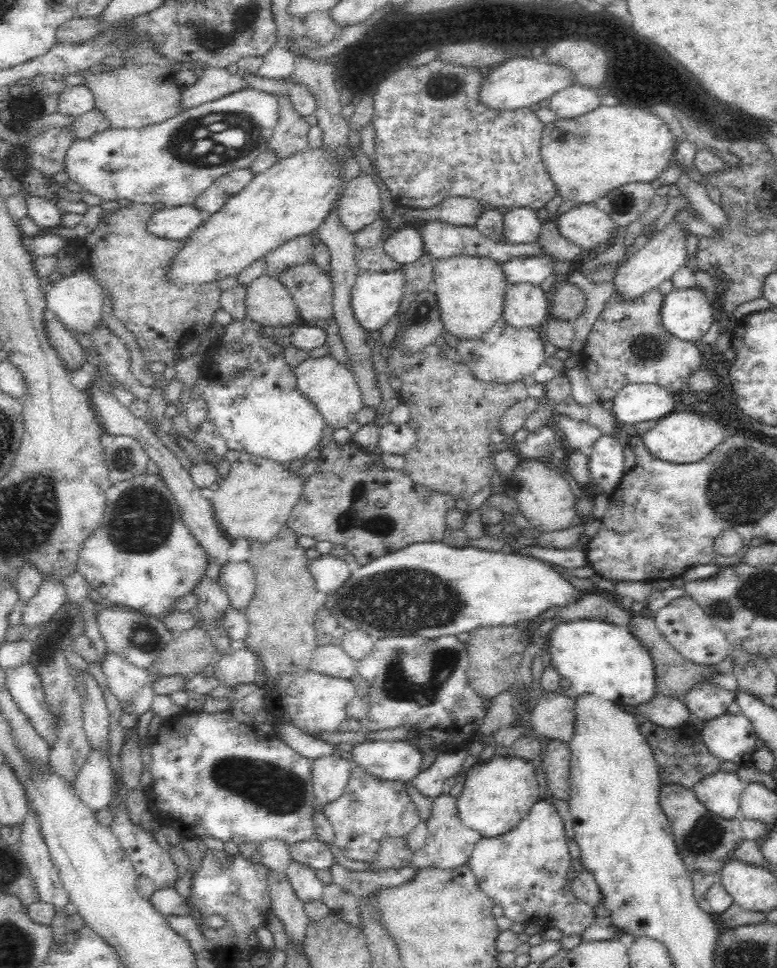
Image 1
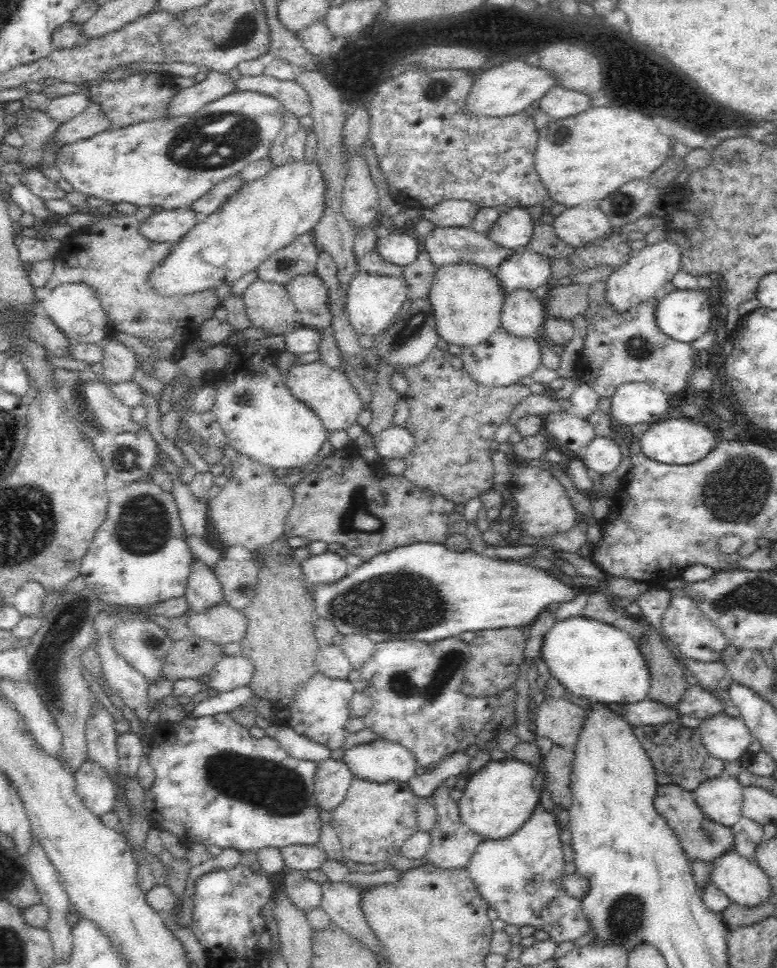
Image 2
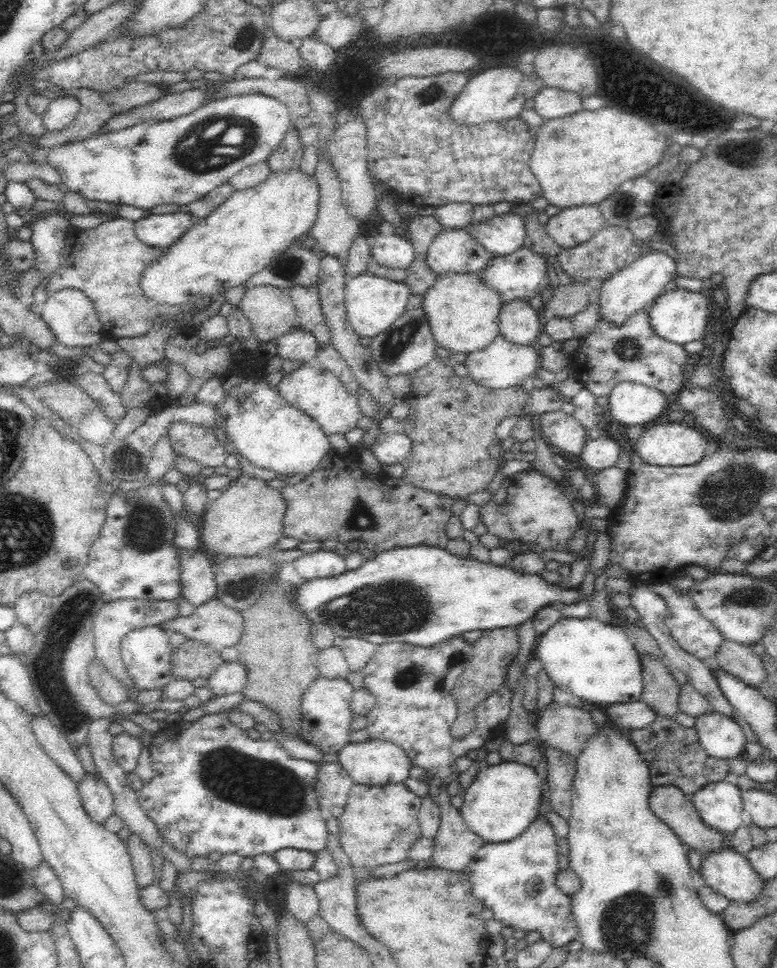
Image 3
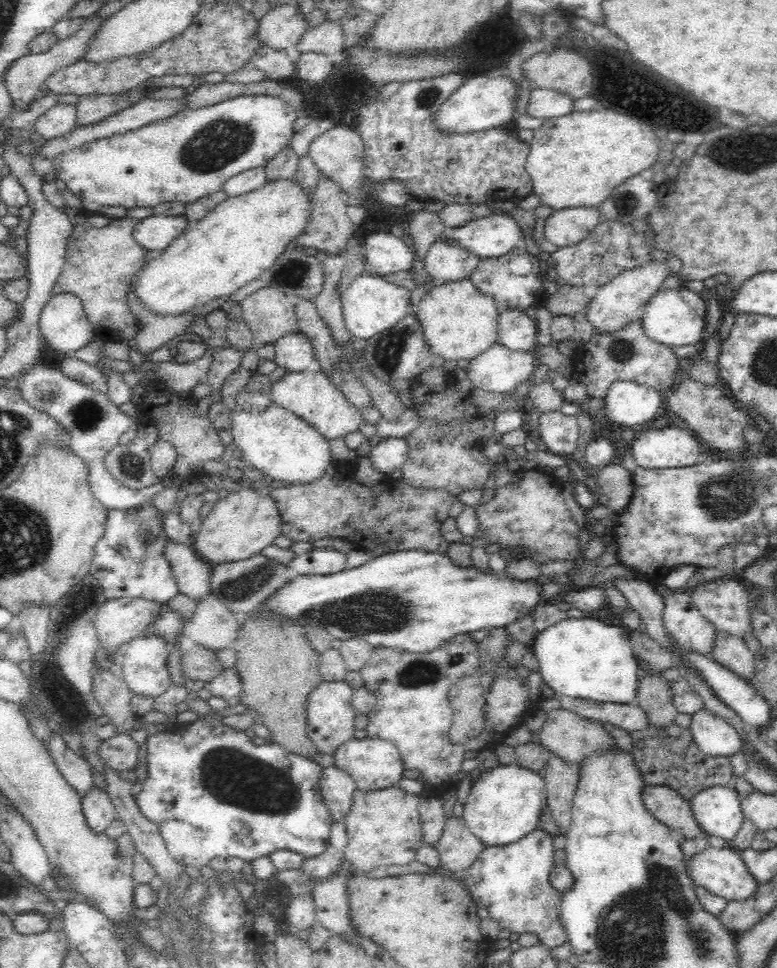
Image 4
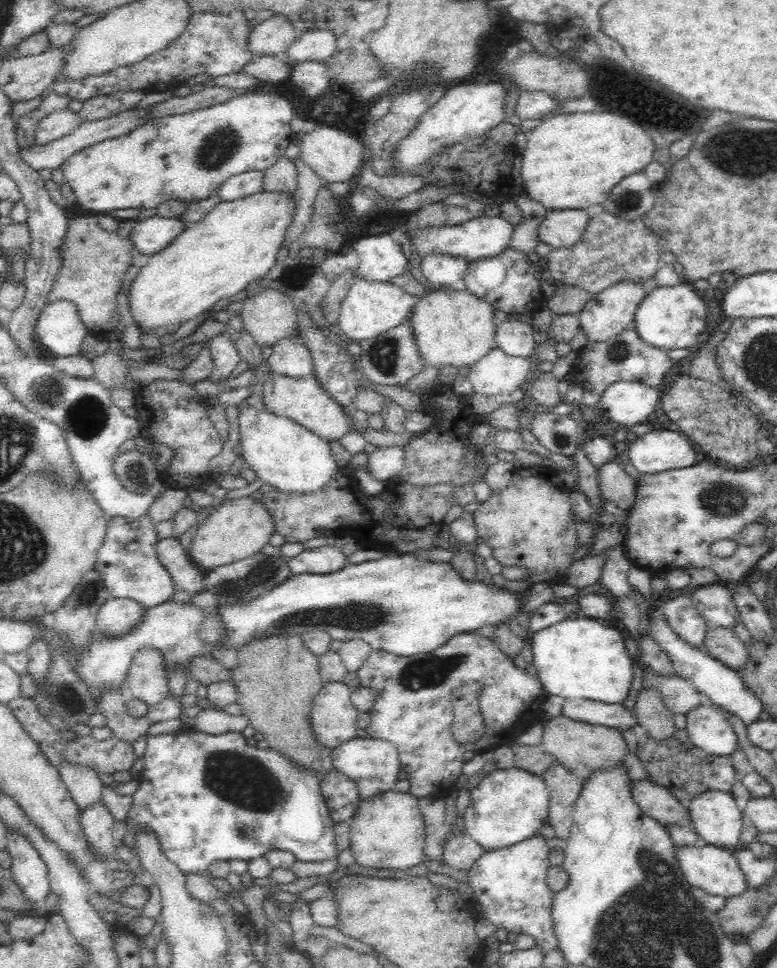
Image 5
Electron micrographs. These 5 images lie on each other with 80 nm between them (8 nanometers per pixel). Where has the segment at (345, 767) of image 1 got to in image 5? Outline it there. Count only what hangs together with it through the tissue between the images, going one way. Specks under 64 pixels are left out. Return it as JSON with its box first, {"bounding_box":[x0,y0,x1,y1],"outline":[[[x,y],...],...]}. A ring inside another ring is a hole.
{"bounding_box":[320,769,359,824],"outline":[[[334,769],[320,781],[320,788],[334,824],[349,822],[359,803],[356,783]]]}

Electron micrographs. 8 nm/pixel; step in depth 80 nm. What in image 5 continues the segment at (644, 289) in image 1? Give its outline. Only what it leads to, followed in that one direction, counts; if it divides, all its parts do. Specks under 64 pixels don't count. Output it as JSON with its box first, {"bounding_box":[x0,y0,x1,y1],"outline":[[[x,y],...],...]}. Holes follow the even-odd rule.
{"bounding_box":[575,280,646,344],"outline":[[[630,280],[616,283],[605,291],[592,295],[584,308],[575,314],[579,329],[586,333],[586,339],[588,339],[586,344],[606,342],[622,331],[634,328],[634,314],[644,296],[646,296],[646,292],[644,292],[642,283],[634,283]]]}

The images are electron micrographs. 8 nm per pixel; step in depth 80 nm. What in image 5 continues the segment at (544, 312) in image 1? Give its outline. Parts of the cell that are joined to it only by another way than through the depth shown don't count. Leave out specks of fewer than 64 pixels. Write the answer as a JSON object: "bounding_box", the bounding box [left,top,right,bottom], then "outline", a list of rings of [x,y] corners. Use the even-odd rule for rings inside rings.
{"bounding_box":[495,320,538,357],"outline":[[[512,320],[496,325],[495,346],[508,356],[530,357],[538,344],[537,330],[531,324]]]}

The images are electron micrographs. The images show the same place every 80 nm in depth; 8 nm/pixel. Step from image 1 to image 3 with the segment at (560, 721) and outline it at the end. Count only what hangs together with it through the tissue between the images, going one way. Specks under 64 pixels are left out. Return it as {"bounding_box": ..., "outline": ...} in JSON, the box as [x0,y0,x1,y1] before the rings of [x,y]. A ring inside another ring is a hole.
{"bounding_box":[535,701,599,756],"outline":[[[552,701],[535,726],[539,738],[561,753],[578,756],[599,727],[589,712]]]}

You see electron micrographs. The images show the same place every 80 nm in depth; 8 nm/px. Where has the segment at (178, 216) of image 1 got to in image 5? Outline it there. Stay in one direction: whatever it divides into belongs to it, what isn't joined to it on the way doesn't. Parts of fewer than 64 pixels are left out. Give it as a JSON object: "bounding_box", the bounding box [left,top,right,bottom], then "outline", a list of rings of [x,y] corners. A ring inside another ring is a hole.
{"bounding_box":[131,216,186,255],"outline":[[[152,216],[134,224],[131,242],[140,254],[152,255],[167,248],[186,228],[178,218]]]}

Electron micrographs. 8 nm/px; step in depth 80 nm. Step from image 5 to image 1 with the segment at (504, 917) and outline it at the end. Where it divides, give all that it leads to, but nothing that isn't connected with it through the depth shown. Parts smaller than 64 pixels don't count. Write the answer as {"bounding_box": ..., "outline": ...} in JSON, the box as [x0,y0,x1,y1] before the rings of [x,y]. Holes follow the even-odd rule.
{"bounding_box":[467,798,592,936],"outline":[[[542,798],[532,805],[530,812],[511,831],[494,838],[482,837],[476,842],[467,865],[474,873],[480,890],[488,895],[492,904],[498,904],[502,908],[502,916],[510,919],[512,923],[538,924],[542,928],[560,929],[564,936],[581,936],[582,932],[591,926],[592,918],[576,918],[576,908],[584,902],[572,895],[568,885],[566,874],[572,867],[566,837],[554,804],[550,799]]]}

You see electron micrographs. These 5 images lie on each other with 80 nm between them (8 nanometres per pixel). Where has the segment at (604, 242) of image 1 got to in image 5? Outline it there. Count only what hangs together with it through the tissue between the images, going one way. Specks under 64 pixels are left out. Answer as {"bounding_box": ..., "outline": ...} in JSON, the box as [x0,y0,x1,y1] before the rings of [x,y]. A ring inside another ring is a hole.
{"bounding_box":[538,209,588,249],"outline":[[[586,209],[547,211],[538,230],[539,240],[553,249],[577,244],[588,224]]]}

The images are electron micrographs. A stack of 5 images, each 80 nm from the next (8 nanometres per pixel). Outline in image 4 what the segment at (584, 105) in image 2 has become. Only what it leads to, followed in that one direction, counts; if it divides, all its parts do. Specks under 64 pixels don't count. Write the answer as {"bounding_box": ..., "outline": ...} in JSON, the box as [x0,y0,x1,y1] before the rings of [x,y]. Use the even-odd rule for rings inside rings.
{"bounding_box":[525,88,574,120],"outline":[[[536,88],[530,92],[525,114],[541,120],[559,118],[573,112],[574,102],[566,94]]]}

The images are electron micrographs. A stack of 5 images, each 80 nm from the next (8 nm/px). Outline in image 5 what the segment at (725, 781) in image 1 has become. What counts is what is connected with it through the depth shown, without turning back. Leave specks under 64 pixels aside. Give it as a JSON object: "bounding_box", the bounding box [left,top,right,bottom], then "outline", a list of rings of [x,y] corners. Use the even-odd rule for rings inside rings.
{"bounding_box":[688,791,740,851],"outline":[[[706,791],[691,800],[688,818],[702,844],[734,851],[740,844],[740,812],[730,791]]]}

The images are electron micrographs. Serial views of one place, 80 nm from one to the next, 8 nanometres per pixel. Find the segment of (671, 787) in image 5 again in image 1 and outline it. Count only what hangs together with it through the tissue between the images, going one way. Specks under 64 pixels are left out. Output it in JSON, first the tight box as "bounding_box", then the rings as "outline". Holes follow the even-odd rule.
{"bounding_box":[639,722,722,789],"outline":[[[652,722],[639,723],[640,734],[652,749],[662,785],[680,785],[692,789],[705,776],[714,774],[722,760],[712,755],[699,730],[686,723],[676,728],[664,728]]]}

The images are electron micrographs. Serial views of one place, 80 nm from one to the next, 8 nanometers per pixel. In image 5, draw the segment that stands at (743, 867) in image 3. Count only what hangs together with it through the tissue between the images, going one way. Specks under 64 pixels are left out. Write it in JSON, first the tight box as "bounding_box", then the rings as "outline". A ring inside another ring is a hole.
{"bounding_box":[675,844,746,896],"outline":[[[676,844],[675,858],[686,880],[693,886],[711,895],[730,896],[740,895],[746,888],[746,879],[736,861],[734,852],[706,844]]]}

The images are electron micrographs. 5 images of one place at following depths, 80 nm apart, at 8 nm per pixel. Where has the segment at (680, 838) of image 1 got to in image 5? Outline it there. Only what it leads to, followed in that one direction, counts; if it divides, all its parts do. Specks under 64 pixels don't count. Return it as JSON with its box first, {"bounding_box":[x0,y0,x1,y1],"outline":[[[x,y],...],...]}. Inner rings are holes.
{"bounding_box":[630,780,689,825],"outline":[[[632,780],[630,797],[642,813],[656,819],[661,825],[682,824],[689,816],[689,809],[682,807],[667,788],[650,780]]]}

